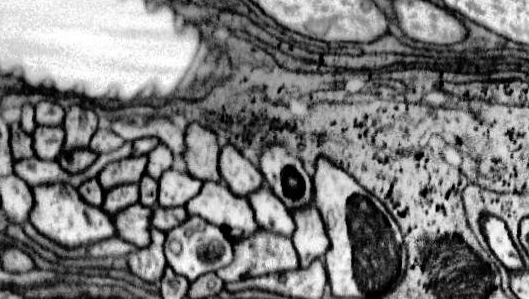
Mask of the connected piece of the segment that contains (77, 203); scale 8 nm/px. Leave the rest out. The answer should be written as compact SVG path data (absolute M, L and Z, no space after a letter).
M51 183L33 187L33 209L29 213L29 221L39 233L43 233L45 237L53 239L63 247L79 247L115 237L111 217L101 207L85 203L77 193L77 189L71 187L69 183Z

